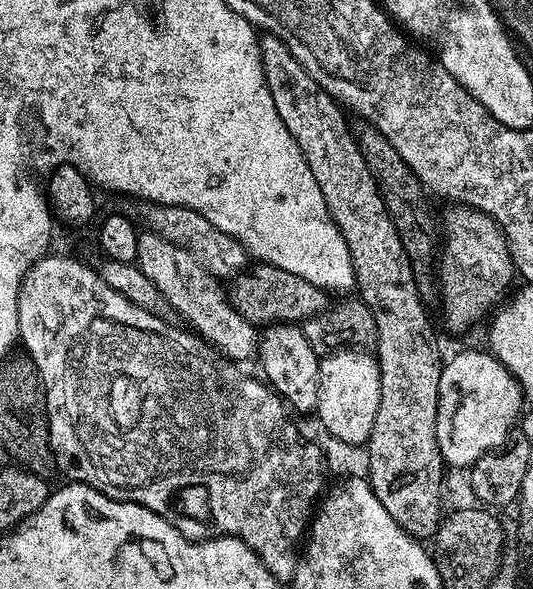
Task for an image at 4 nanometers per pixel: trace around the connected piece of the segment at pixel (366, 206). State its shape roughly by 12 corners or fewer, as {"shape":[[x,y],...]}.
{"shape":[[273,34],[267,92],[375,316],[369,487],[443,517],[443,357],[346,111]]}

